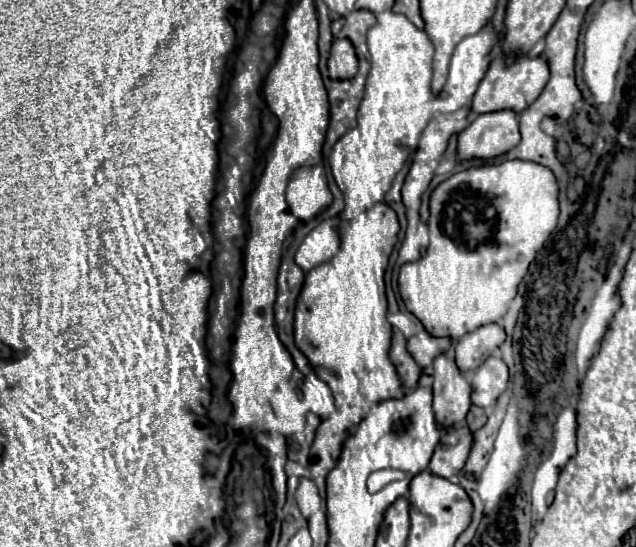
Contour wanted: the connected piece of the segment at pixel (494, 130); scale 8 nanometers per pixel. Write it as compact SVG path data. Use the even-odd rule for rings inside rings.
M513 110L479 114L457 138L459 160L491 160L519 144L519 122Z

